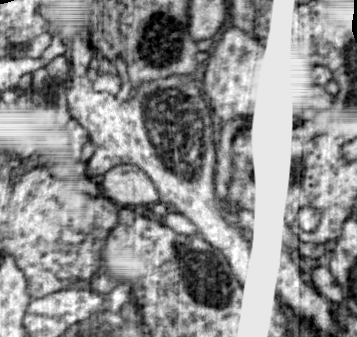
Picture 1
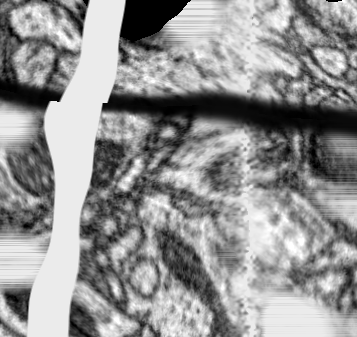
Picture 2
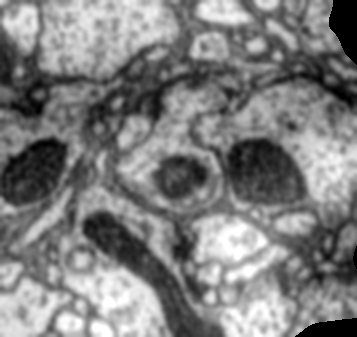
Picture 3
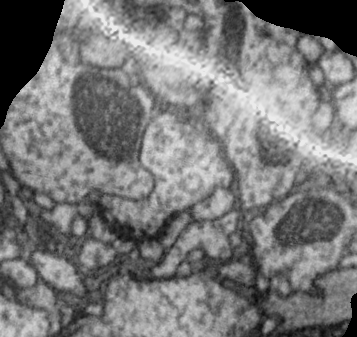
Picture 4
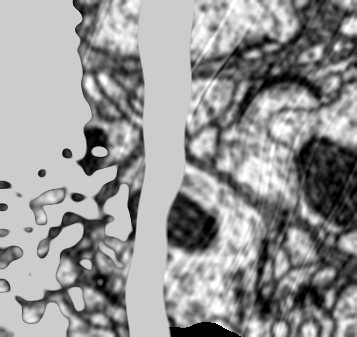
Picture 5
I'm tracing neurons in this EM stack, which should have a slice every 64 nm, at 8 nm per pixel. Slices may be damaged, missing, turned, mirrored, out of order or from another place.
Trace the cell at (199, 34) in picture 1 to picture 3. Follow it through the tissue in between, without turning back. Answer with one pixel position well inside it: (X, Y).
(293, 225)

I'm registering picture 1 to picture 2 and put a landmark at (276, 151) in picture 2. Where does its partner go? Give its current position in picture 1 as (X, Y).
(177, 106)

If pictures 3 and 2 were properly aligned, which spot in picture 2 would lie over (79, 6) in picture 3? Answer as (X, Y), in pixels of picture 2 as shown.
(137, 68)

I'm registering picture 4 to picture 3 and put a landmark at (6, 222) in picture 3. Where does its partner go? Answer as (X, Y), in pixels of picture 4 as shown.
(356, 191)

